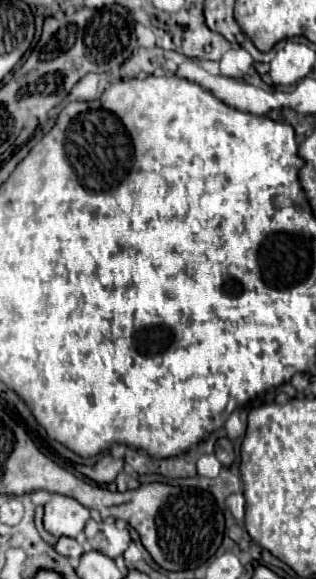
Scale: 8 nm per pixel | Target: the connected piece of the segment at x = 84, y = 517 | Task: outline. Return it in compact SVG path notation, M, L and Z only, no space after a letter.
M53 495L45 505L43 525L55 537L77 537L89 519L89 509L73 497Z

